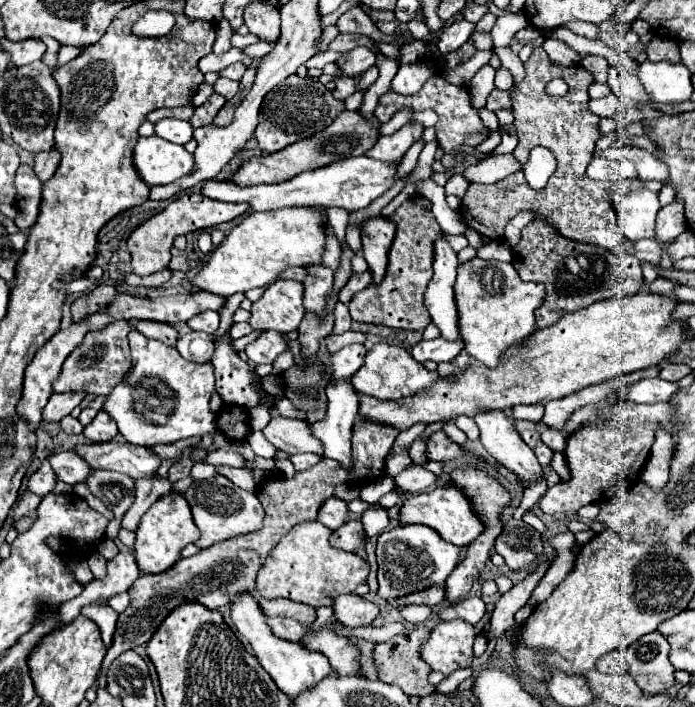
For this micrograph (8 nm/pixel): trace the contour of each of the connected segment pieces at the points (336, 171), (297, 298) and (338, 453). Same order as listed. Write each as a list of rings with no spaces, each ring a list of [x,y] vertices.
[[[355,156],[347,160],[339,160],[327,168],[303,172],[289,182],[283,184],[259,184],[251,188],[239,188],[231,182],[221,182],[221,180],[209,180],[201,194],[213,200],[223,200],[223,202],[249,202],[251,210],[265,212],[265,210],[277,210],[285,206],[317,206],[317,208],[331,208],[339,206],[349,212],[357,212],[361,208],[367,208],[373,200],[377,200],[381,194],[385,194],[393,184],[395,184],[395,164],[383,164],[379,160],[371,160],[367,156]]]
[[[277,280],[265,288],[265,294],[257,302],[253,302],[249,324],[253,330],[287,334],[299,328],[303,314],[303,284],[295,280]]]
[[[331,380],[325,392],[329,402],[325,420],[313,424],[311,432],[315,432],[315,438],[323,442],[325,458],[331,458],[339,462],[341,468],[351,470],[351,430],[359,410],[357,392],[351,388],[351,382],[345,380]]]

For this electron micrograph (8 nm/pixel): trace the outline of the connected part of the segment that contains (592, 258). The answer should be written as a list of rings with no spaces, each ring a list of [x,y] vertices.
[[[535,218],[521,230],[521,240],[511,248],[513,266],[523,280],[545,284],[545,300],[535,310],[537,328],[545,328],[559,320],[561,312],[575,312],[587,304],[605,298],[633,296],[643,286],[641,264],[631,254],[617,254],[595,244],[579,244],[561,236],[551,224]]]

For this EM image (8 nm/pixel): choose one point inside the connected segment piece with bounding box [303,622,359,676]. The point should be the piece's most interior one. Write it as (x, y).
(344, 658)

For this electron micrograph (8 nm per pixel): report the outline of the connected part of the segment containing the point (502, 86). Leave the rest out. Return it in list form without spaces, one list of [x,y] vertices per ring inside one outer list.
[[[499,68],[497,76],[495,76],[495,88],[497,90],[509,90],[513,86],[513,76],[509,74],[509,70]]]

